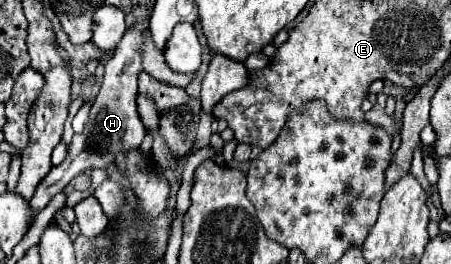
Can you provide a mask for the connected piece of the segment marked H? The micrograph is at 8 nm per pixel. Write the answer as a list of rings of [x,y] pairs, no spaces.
[[[139,21],[131,31],[127,31],[115,49],[115,55],[105,65],[105,77],[103,77],[99,95],[91,107],[91,113],[89,113],[89,119],[85,123],[83,133],[73,135],[67,157],[63,159],[61,165],[53,167],[49,171],[49,175],[39,183],[35,195],[29,203],[33,207],[33,217],[53,199],[53,195],[63,191],[63,187],[73,177],[77,177],[81,171],[97,169],[97,167],[109,167],[109,165],[113,165],[117,151],[131,151],[131,149],[137,149],[141,145],[141,141],[145,137],[145,127],[143,127],[141,119],[137,117],[135,95],[137,95],[137,75],[143,69],[139,45],[143,41],[145,29],[147,29],[147,21]]]

